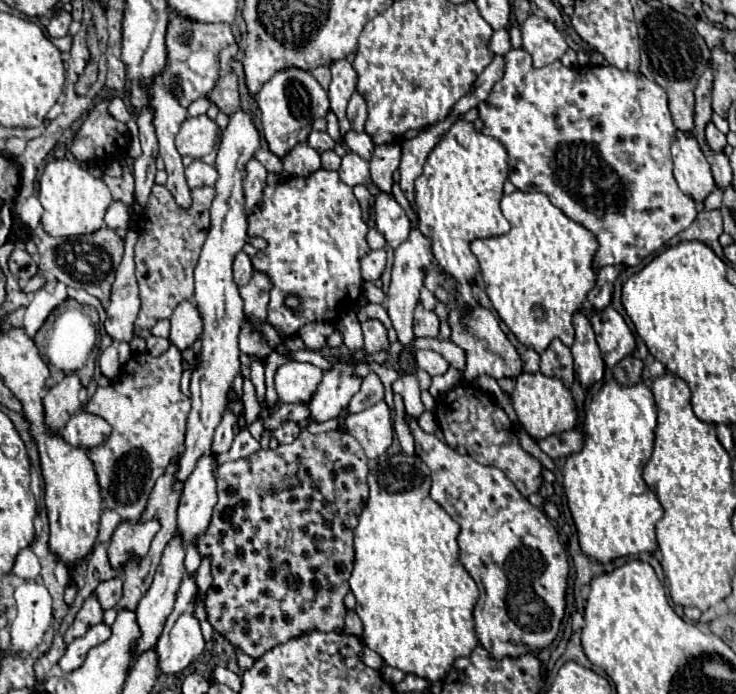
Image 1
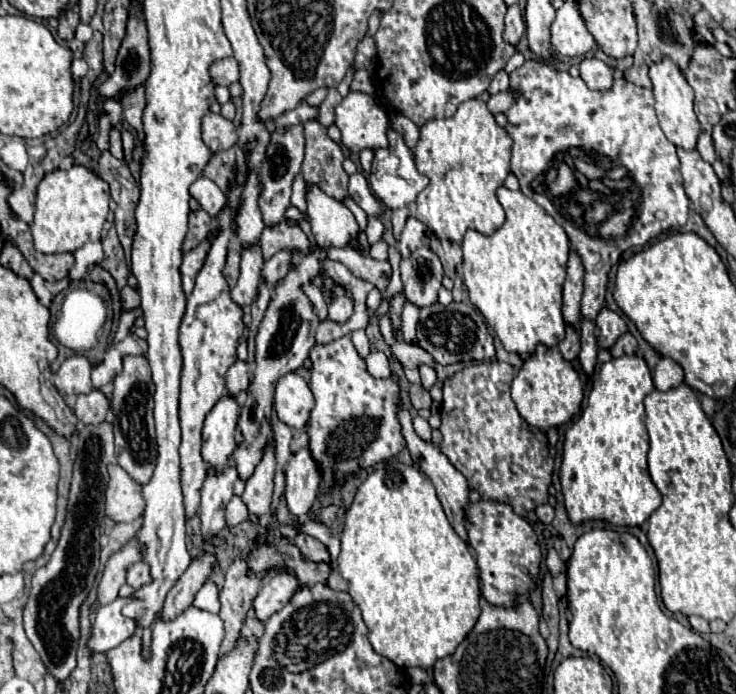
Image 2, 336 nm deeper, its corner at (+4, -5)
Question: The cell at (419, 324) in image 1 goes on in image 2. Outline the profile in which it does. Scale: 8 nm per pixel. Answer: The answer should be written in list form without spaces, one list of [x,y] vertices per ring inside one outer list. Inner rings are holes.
[[[429,247],[415,249],[407,259],[401,261],[405,295],[415,305],[425,307],[437,303],[437,289],[441,289],[441,277],[441,261]]]

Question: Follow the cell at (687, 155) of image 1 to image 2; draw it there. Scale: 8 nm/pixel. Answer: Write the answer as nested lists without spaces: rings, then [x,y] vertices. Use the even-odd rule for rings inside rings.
[[[665,57],[649,67],[649,79],[653,83],[655,109],[657,109],[657,117],[659,117],[663,133],[669,137],[673,145],[683,147],[683,149],[695,149],[697,137],[701,133],[701,125],[693,111],[693,89],[689,89],[685,75],[679,71],[679,67],[669,57]]]

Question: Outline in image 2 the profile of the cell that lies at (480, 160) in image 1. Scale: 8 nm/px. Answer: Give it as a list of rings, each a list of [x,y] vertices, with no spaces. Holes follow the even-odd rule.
[[[469,99],[461,103],[455,115],[447,119],[429,119],[421,127],[421,137],[415,147],[417,169],[429,177],[429,185],[419,193],[415,201],[415,217],[427,225],[431,233],[439,239],[451,239],[461,243],[467,229],[475,229],[479,233],[491,235],[505,223],[505,211],[497,201],[495,191],[503,185],[509,175],[509,157],[511,157],[511,137],[503,127],[497,125],[493,113],[487,109],[485,101]]]

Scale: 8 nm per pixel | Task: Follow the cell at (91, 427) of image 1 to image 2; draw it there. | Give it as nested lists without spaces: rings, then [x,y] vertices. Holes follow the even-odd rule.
[[[93,389],[89,393],[77,395],[75,403],[75,415],[85,423],[85,425],[99,425],[105,421],[105,415],[109,411],[109,399],[105,397],[103,391]]]

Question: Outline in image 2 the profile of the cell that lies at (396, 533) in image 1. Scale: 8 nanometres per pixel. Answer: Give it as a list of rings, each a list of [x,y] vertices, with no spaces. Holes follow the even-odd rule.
[[[399,461],[381,463],[361,483],[345,513],[337,567],[349,583],[349,595],[363,613],[373,649],[397,667],[433,667],[437,659],[453,653],[479,617],[477,563],[447,521],[431,479],[411,465]]]

